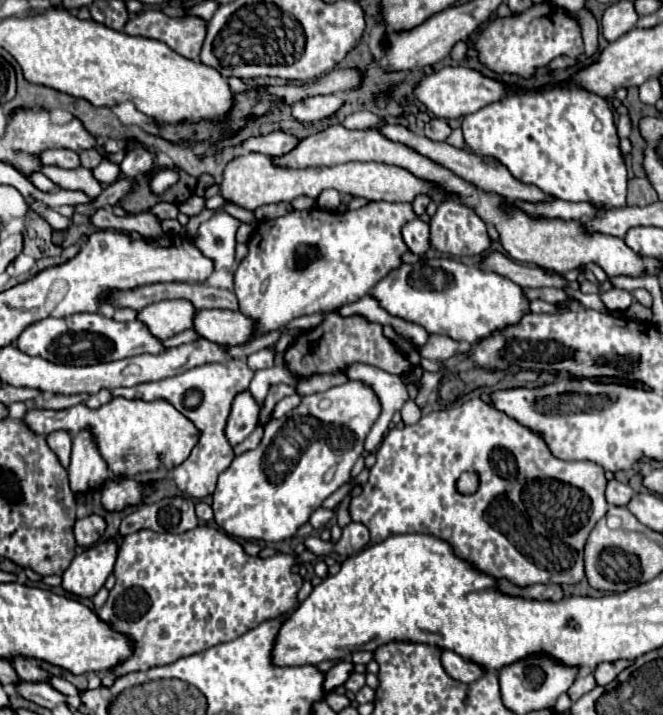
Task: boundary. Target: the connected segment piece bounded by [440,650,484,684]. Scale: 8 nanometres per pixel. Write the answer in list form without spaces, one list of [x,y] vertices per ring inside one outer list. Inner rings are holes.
[[[444,650],[440,660],[442,660],[446,674],[452,676],[454,680],[458,680],[458,682],[470,684],[470,682],[476,682],[484,674],[484,670],[478,670],[478,666],[474,666],[472,662],[466,662],[462,656],[458,656],[450,650]]]

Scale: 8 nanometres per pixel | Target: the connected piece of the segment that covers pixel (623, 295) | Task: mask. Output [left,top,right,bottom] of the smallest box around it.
[600,288,632,310]

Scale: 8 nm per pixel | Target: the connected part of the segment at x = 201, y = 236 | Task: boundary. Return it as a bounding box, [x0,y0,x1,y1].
[192,212,242,270]

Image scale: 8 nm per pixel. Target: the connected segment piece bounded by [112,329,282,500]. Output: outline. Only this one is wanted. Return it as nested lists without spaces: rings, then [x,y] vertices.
[[[278,329],[244,345],[228,345],[226,346],[227,360],[225,362],[204,364],[204,366],[186,370],[182,374],[158,380],[158,382],[148,382],[148,384],[138,384],[132,388],[112,390],[112,396],[122,396],[122,398],[130,398],[130,400],[132,398],[166,400],[196,426],[196,430],[198,430],[196,446],[192,448],[190,456],[180,466],[176,466],[172,472],[172,480],[182,494],[188,494],[196,500],[210,496],[216,488],[218,476],[232,464],[234,450],[224,434],[224,428],[226,428],[226,420],[230,416],[232,400],[236,398],[236,394],[248,390],[248,384],[254,378],[254,372],[248,368],[247,356],[263,347],[275,344],[281,336],[282,329]]]

